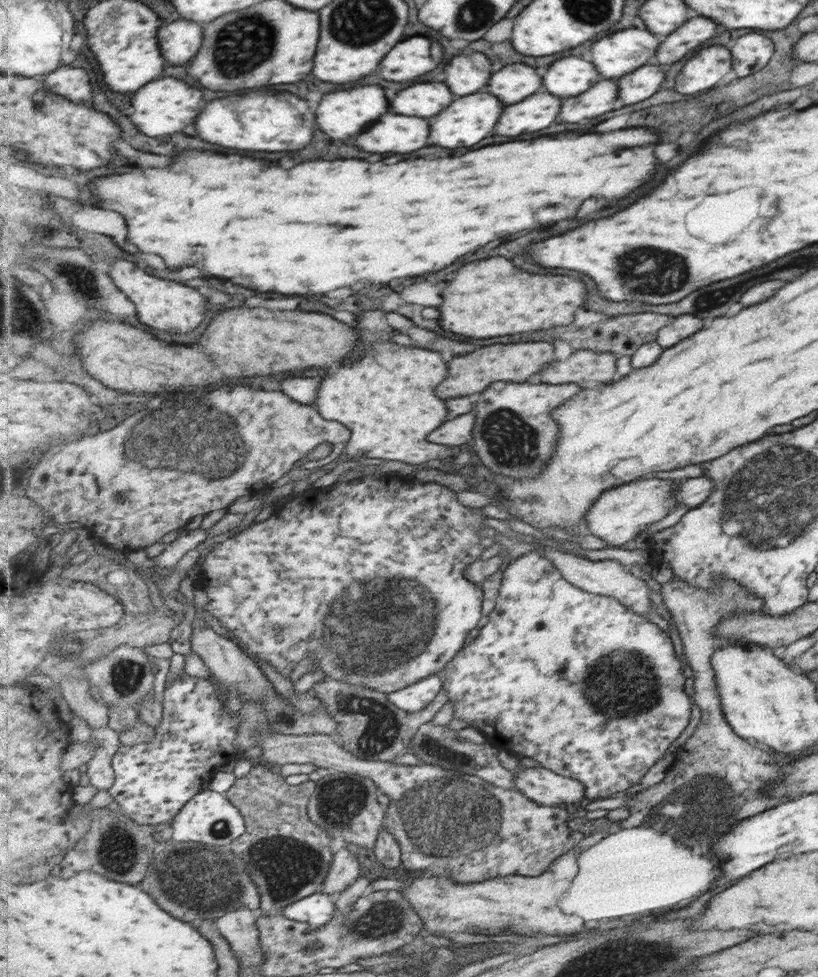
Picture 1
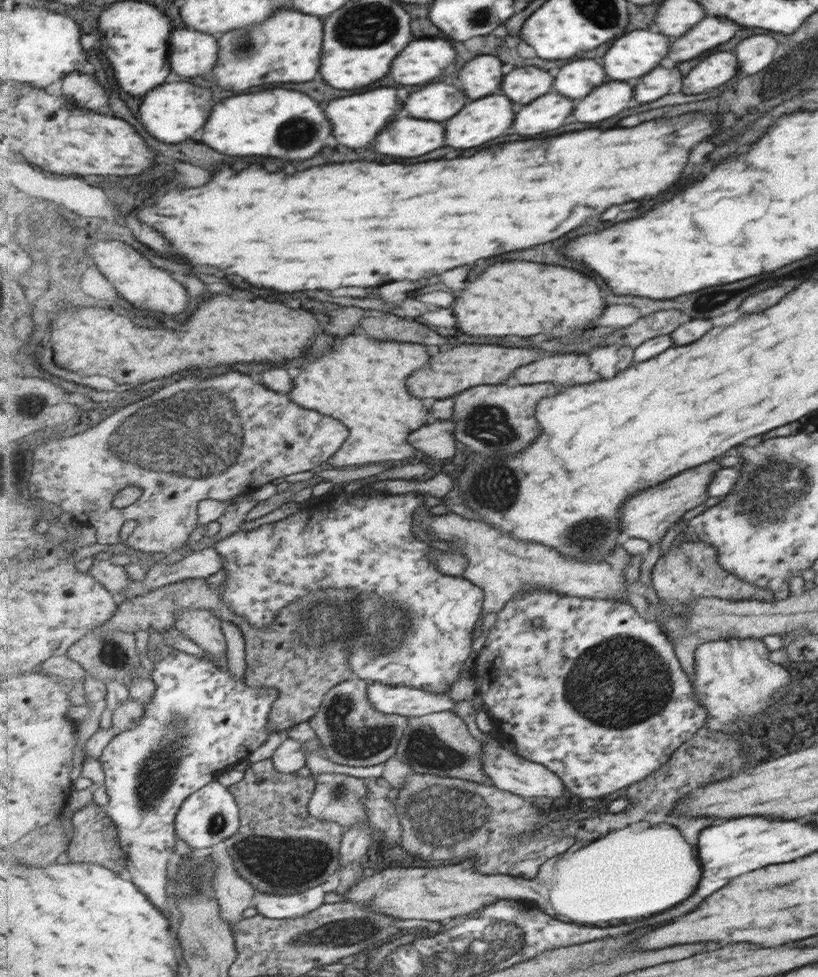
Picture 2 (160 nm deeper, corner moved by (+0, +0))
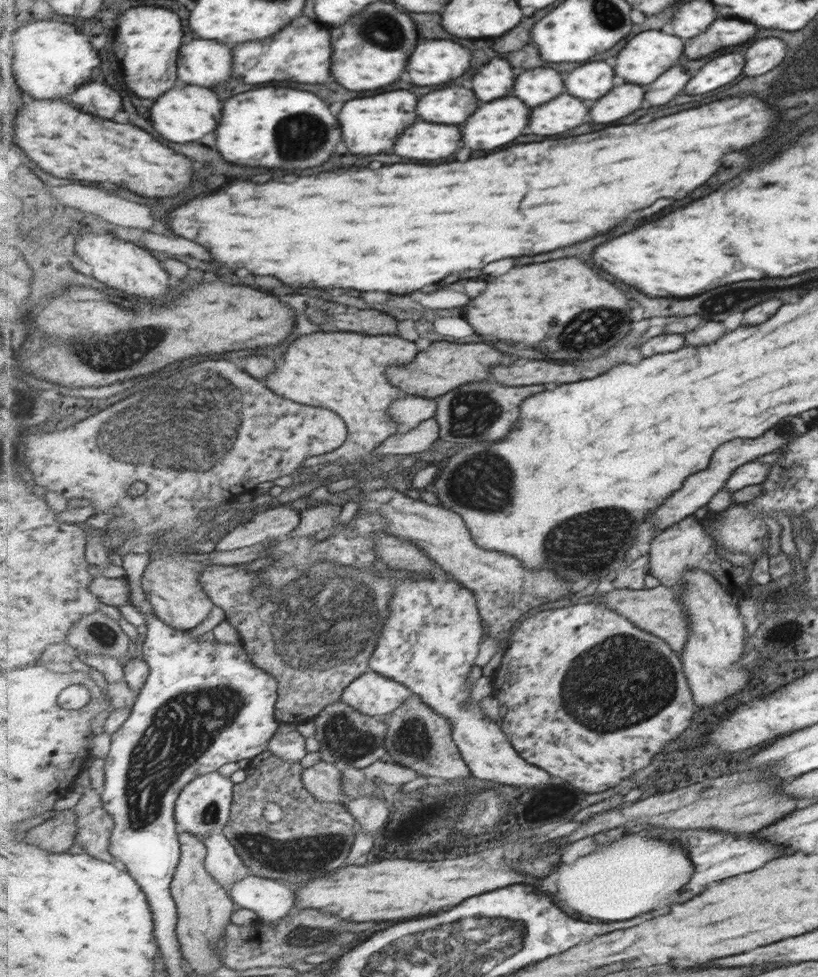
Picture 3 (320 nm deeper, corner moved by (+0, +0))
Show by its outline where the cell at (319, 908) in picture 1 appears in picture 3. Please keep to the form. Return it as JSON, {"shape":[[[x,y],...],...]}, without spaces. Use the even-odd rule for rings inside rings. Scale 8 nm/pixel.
{"shape":[[[249,872],[245,878],[235,882],[230,890],[230,895],[237,906],[253,911],[262,924],[273,928],[281,918],[297,909],[296,891],[291,884],[287,886],[280,878],[273,880],[257,876],[253,872]]]}

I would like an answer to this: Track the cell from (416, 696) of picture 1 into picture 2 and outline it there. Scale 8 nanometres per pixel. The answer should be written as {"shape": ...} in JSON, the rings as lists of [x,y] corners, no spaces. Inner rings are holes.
{"shape":[[[369,682],[368,686],[369,700],[373,703],[373,706],[384,712],[385,714],[401,714],[407,717],[425,716],[431,713],[440,713],[445,711],[453,711],[464,718],[464,721],[471,728],[471,735],[479,741],[485,741],[488,737],[477,728],[477,722],[475,722],[475,702],[454,701],[449,694],[440,694],[437,692],[429,692],[428,690],[416,689],[415,687],[403,686],[403,685],[384,685],[383,683]]]}

